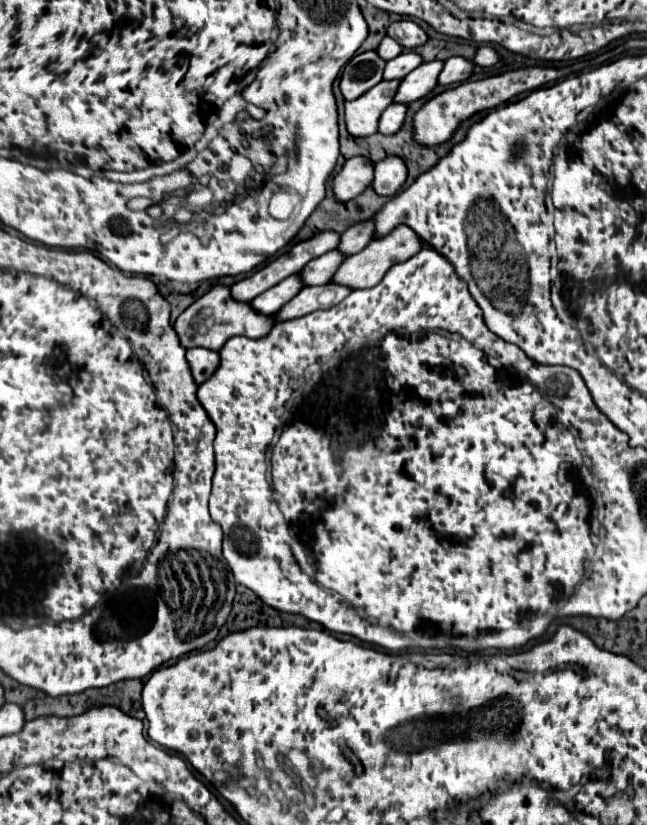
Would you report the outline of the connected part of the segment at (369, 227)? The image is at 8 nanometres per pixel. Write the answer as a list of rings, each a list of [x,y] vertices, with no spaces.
[[[374,217],[370,221],[360,221],[358,225],[346,229],[346,233],[342,233],[338,249],[346,255],[354,255],[362,251],[372,239],[374,239]]]

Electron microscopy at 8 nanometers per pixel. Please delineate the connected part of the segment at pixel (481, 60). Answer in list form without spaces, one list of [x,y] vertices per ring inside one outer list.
[[[478,47],[476,57],[474,57],[474,63],[482,65],[482,67],[492,67],[498,61],[500,61],[500,55],[492,47]]]

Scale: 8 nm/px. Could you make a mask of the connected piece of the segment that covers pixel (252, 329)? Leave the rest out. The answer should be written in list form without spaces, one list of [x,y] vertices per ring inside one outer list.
[[[216,285],[210,289],[204,297],[194,301],[174,323],[174,329],[178,333],[180,345],[190,349],[190,347],[206,347],[220,351],[222,345],[236,335],[244,335],[250,339],[260,339],[270,333],[270,329],[276,323],[276,315],[262,315],[258,313],[250,303],[244,301],[234,301],[230,297],[230,287],[226,285]]]

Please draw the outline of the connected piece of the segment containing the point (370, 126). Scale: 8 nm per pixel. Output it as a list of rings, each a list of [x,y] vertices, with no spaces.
[[[380,81],[374,89],[366,91],[354,101],[346,101],[346,127],[354,137],[368,137],[378,131],[378,119],[382,111],[394,101],[394,93],[400,81]]]

